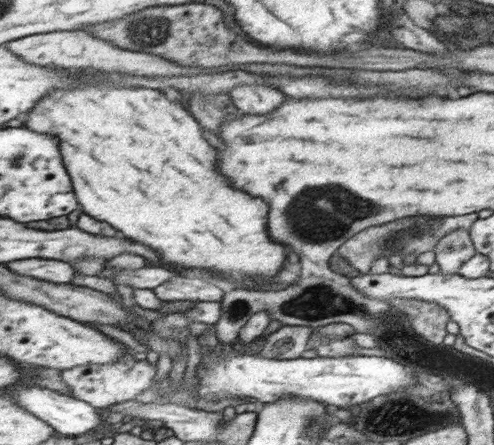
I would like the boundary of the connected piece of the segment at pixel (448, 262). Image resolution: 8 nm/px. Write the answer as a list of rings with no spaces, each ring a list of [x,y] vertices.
[[[462,228],[445,234],[437,241],[433,252],[442,274],[457,274],[459,268],[477,253],[469,231]]]

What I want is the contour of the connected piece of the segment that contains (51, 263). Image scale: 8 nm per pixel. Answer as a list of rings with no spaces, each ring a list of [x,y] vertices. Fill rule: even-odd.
[[[23,258],[5,264],[12,272],[56,284],[71,283],[76,270],[72,263],[48,258]]]

